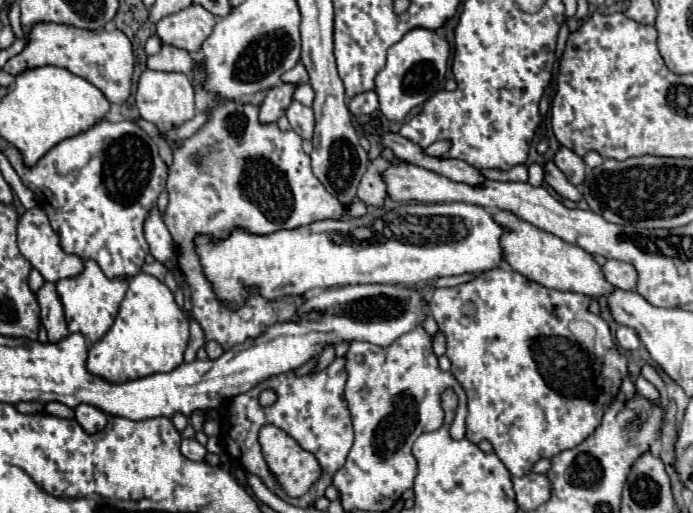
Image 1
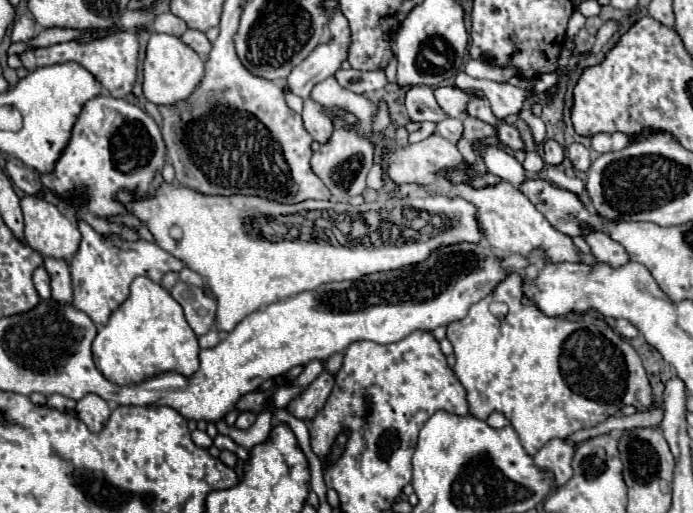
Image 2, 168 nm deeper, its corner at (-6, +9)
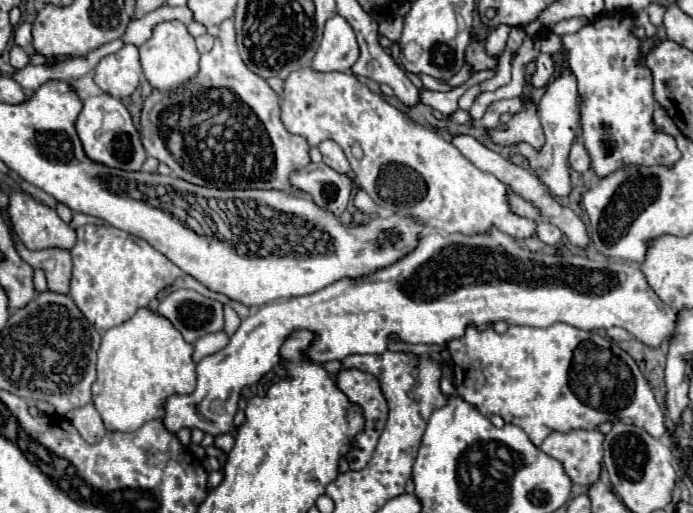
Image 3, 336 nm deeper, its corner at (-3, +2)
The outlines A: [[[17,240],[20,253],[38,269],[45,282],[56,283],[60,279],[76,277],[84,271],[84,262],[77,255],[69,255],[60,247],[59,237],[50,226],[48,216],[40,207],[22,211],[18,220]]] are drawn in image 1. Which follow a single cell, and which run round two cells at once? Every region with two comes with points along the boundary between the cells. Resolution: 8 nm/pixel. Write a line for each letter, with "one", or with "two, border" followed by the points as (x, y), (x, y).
A: one

